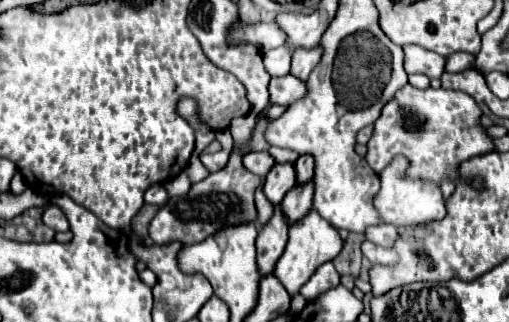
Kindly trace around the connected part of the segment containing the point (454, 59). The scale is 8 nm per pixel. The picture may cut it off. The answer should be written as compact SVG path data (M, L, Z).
M458 52L458 54L450 54L446 58L446 72L460 72L466 70L474 64L474 56L466 54L466 52Z

